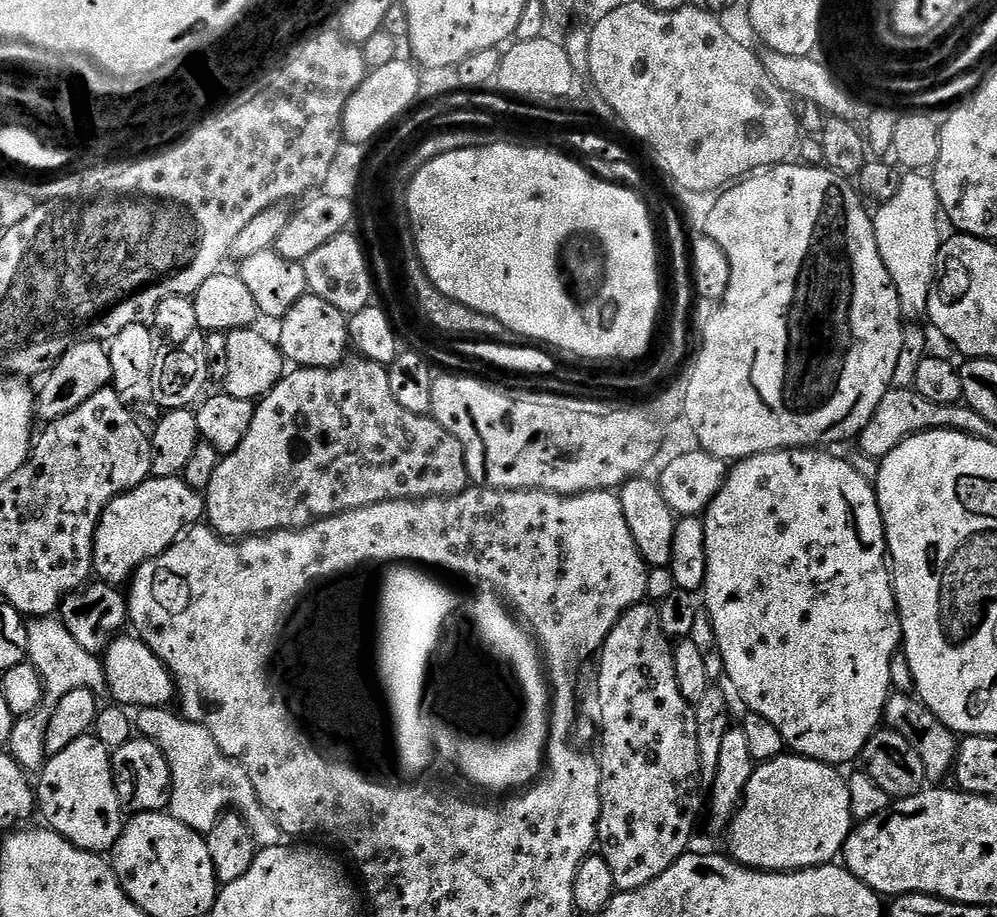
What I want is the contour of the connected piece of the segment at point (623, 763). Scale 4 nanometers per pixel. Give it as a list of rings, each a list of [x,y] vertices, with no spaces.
[[[641,602],[621,614],[598,653],[600,821],[596,835],[599,855],[604,857],[606,866],[610,866],[610,874],[614,874],[614,882],[621,892],[638,890],[638,886],[654,882],[658,874],[666,874],[666,870],[689,851],[696,819],[702,816],[696,709],[682,698],[682,690],[678,690],[673,647],[673,641],[662,630],[659,607],[652,602]]]

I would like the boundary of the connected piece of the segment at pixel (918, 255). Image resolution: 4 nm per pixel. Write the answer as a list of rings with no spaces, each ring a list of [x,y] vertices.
[[[905,171],[900,178],[898,194],[890,202],[875,209],[872,225],[878,238],[878,254],[890,270],[894,290],[898,290],[898,306],[905,321],[920,322],[928,315],[928,299],[932,279],[936,277],[936,259],[940,253],[942,213],[931,175]]]

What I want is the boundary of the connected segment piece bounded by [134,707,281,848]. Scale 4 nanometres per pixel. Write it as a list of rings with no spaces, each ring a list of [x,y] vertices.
[[[142,708],[135,713],[134,728],[145,740],[152,740],[166,754],[172,775],[172,803],[170,815],[178,822],[190,826],[194,831],[207,834],[220,821],[225,812],[231,810],[248,824],[260,848],[273,848],[280,842],[278,825],[265,811],[260,811],[260,803],[252,794],[246,778],[247,770],[237,764],[229,764],[220,756],[212,737],[204,732],[206,726],[185,720],[179,711],[167,708]]]

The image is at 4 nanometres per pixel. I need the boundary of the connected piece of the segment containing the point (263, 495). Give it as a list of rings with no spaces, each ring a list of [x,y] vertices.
[[[345,358],[332,368],[293,367],[267,394],[260,397],[256,404],[254,422],[250,422],[250,430],[246,430],[246,438],[238,442],[238,450],[227,453],[221,459],[218,470],[214,470],[214,478],[210,478],[208,491],[203,493],[207,523],[219,536],[233,542],[249,536],[267,536],[270,532],[305,528],[316,520],[324,520],[328,516],[336,516],[340,512],[349,512],[355,508],[365,508],[391,500],[427,500],[430,496],[457,496],[469,487],[462,442],[458,442],[458,438],[454,438],[454,434],[450,434],[450,430],[433,420],[431,415],[410,414],[410,410],[398,406],[394,394],[390,394],[390,378],[385,365],[363,358],[355,359]]]

